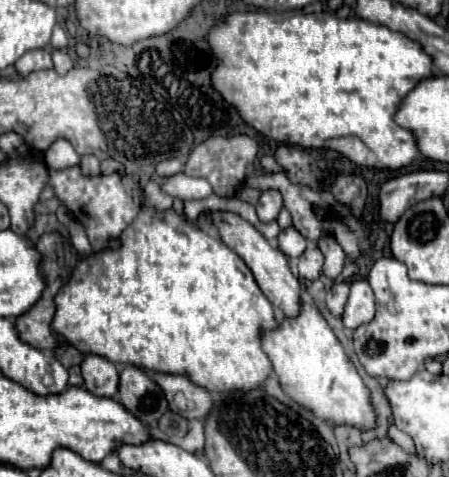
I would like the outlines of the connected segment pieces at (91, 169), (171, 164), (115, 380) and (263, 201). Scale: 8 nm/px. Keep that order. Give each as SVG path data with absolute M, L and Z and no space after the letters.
M85 155L85 157L81 157L81 171L83 171L83 175L99 175L101 171L99 171L99 159L95 157L95 155Z
M167 159L157 165L157 175L161 175L161 177L173 177L181 171L183 171L183 163L179 159Z
M87 355L81 363L81 375L89 393L97 397L115 397L119 385L119 371L109 359L101 355Z
M271 189L271 191L265 191L265 193L261 195L261 199L259 199L259 203L257 203L255 209L257 209L257 215L259 215L261 223L269 223L269 221L277 219L281 207L283 207L283 197L281 197L281 193Z

